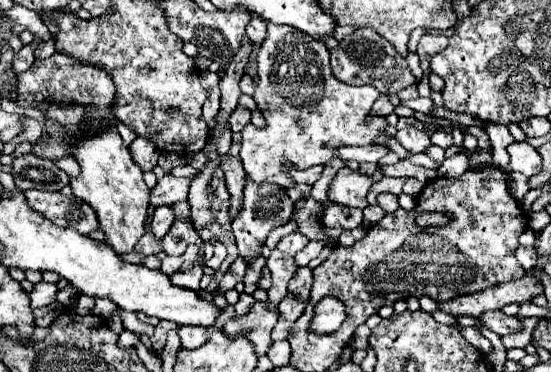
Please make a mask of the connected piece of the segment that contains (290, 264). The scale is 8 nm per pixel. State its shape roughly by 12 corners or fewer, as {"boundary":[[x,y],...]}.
{"boundary":[[275,248],[266,262],[272,286],[268,310],[278,312],[298,270],[292,256]]}

